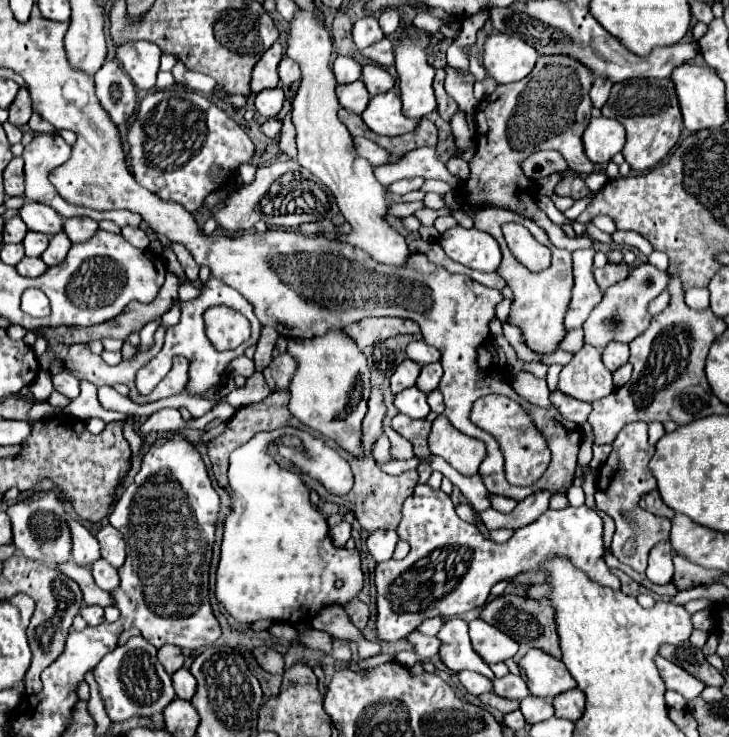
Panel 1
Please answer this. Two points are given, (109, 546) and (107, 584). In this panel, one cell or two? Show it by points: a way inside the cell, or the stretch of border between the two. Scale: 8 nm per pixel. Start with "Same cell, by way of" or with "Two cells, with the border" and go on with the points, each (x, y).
Two cells, with the border (101, 558), (104, 558), (108, 563), (110, 563), (110, 565), (112, 565), (112, 567), (115, 567), (117, 570)

